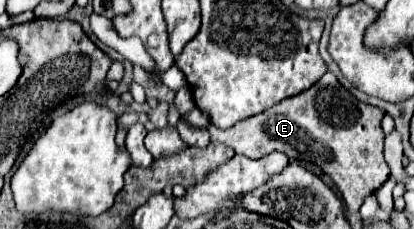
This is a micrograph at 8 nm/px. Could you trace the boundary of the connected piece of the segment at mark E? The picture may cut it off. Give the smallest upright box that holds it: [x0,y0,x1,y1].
[208,71,390,213]

